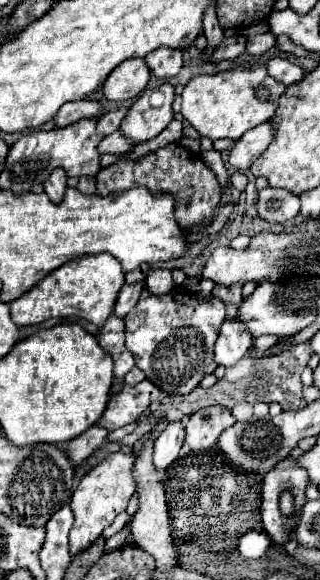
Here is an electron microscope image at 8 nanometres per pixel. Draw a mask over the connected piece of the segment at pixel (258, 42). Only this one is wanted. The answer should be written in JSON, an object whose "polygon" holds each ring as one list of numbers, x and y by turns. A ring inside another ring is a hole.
{"polygon":[[271,31,267,33,259,33,255,37,247,37,247,43,245,43,245,49,249,55,253,57,259,57,263,53,267,53,269,49,275,47,275,35]]}

